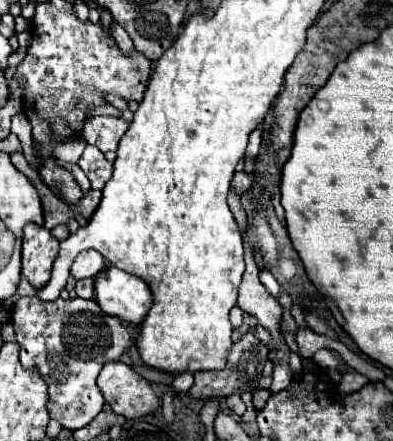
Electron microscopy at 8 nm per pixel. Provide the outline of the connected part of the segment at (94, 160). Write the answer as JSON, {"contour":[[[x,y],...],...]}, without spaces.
{"contour":[[[93,145],[85,147],[85,151],[83,151],[83,155],[81,155],[81,159],[77,163],[85,171],[85,175],[89,177],[91,187],[95,187],[95,189],[103,189],[105,183],[109,181],[111,173],[113,173],[113,165]]]}

